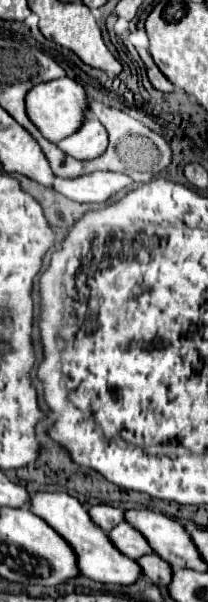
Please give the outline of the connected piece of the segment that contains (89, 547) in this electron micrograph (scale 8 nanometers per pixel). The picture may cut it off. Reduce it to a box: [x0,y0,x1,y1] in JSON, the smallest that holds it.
[31,492,143,586]

